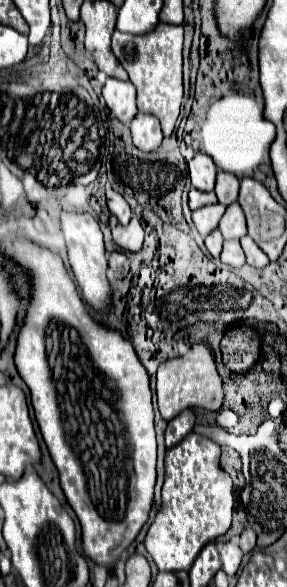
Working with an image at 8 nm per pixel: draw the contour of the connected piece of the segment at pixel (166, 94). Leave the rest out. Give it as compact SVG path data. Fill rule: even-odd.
M159 24L153 32L143 34L143 36L123 34L119 30L113 32L113 54L117 56L121 66L127 70L129 80L137 88L137 108L139 112L157 116L165 136L171 136L175 122L179 118L181 100L183 100L181 50L183 50L183 26Z

